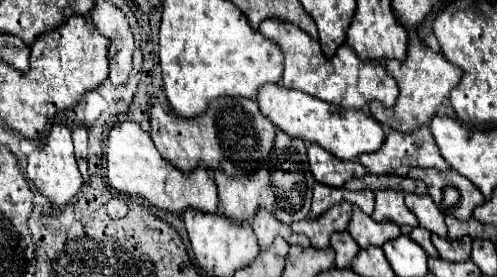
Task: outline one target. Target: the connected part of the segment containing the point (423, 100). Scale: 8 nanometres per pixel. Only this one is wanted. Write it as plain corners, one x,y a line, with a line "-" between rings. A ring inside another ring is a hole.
410,32
410,36
412,36
412,42
408,44
408,58
404,62
394,62
394,60
386,62
386,72
396,80
396,84
400,88
398,102
390,110
382,108
380,102
370,102
370,106
368,106
374,120
378,120
382,126
398,130
398,132
412,132
412,130
428,124
436,116
442,102
450,96
450,90
454,86
458,86
458,82
462,80
462,70
458,66
448,62
442,54
436,54
428,46
424,46
418,40
416,32

